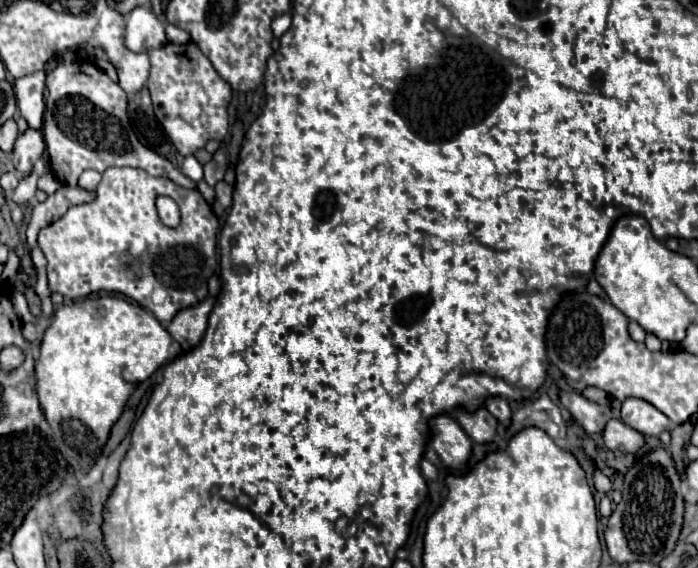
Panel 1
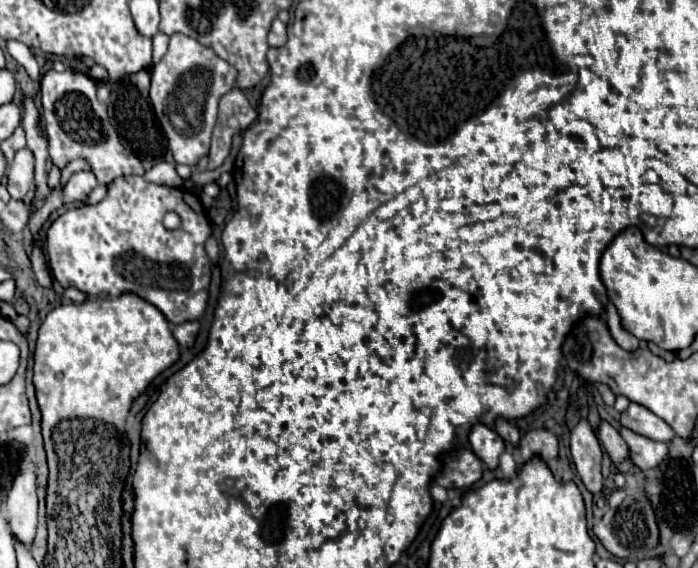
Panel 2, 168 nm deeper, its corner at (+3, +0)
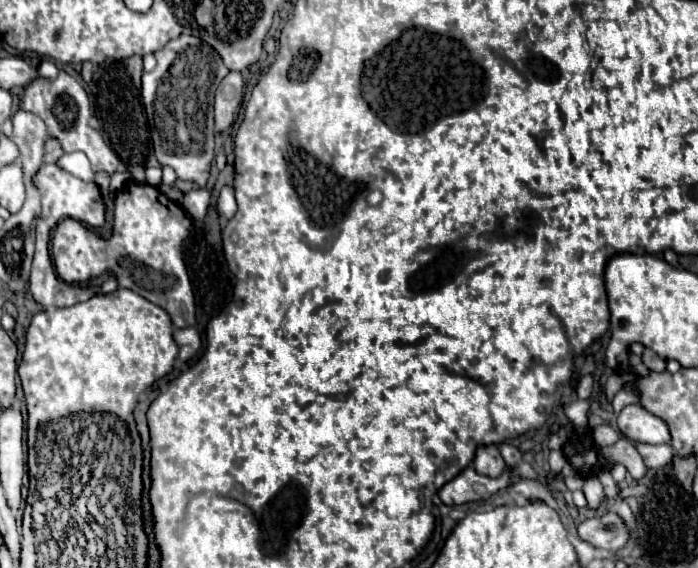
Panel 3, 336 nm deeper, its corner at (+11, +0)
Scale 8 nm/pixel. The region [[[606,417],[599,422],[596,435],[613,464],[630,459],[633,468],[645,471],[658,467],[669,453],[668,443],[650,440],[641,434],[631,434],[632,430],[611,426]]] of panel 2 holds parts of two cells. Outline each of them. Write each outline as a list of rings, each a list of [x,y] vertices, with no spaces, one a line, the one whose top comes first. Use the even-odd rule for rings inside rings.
[[[603,417],[603,419],[600,420],[596,435],[599,443],[602,444],[603,449],[606,450],[608,456],[610,456],[613,464],[618,464],[628,460],[629,449],[626,447],[625,440],[619,435],[617,426],[614,424],[613,428],[606,419],[606,417]]]
[[[617,426],[619,435],[625,440],[629,449],[630,461],[633,468],[645,471],[649,468],[658,467],[661,461],[669,453],[668,443],[650,440],[641,434],[631,434],[629,428]]]

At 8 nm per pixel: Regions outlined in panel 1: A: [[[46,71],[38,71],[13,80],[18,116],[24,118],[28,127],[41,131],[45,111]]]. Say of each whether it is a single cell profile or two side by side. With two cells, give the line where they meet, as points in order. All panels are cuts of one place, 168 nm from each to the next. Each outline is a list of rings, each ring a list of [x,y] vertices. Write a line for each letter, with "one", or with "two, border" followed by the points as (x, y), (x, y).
A: one

